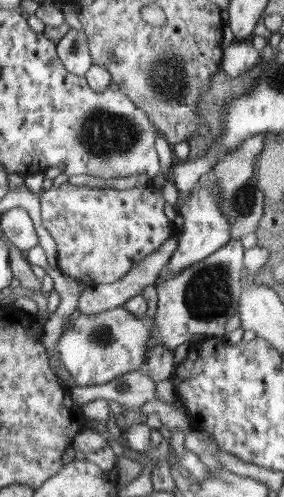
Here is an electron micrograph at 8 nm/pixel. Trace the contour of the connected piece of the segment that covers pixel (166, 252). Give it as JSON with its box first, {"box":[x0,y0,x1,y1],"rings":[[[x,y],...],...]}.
{"box":[77,230,181,314],"rings":[[[175,230],[175,234],[177,234],[177,236],[171,236],[159,250],[155,250],[155,252],[149,254],[149,256],[145,256],[135,268],[131,268],[131,270],[129,270],[123,278],[119,278],[117,282],[85,288],[85,290],[81,292],[81,296],[79,296],[79,300],[77,300],[77,310],[79,310],[81,314],[101,314],[101,312],[109,312],[109,310],[115,310],[115,308],[123,306],[127,300],[131,300],[131,298],[135,298],[135,296],[141,296],[143,288],[147,288],[147,286],[151,286],[151,284],[157,284],[159,274],[165,270],[167,262],[171,260],[173,250],[177,248],[177,238],[181,236],[181,230]]]}

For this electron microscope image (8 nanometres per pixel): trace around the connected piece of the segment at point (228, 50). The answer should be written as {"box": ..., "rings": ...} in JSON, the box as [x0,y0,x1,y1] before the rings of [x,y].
{"box":[223,40,259,76],"rings":[[[251,40],[243,42],[231,42],[223,48],[223,70],[227,76],[241,76],[243,72],[251,70],[255,64],[259,64],[257,50],[251,46]]]}

